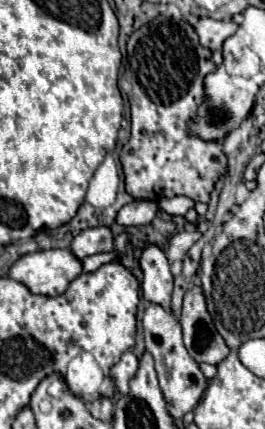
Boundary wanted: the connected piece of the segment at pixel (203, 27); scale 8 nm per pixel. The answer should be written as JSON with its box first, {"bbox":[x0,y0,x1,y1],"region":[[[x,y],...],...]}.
{"bbox":[194,17,238,51],"region":[[[204,17],[194,25],[194,29],[200,37],[202,47],[216,51],[216,49],[222,49],[224,39],[228,39],[232,33],[236,33],[238,27],[234,21],[216,21],[216,19]]]}

